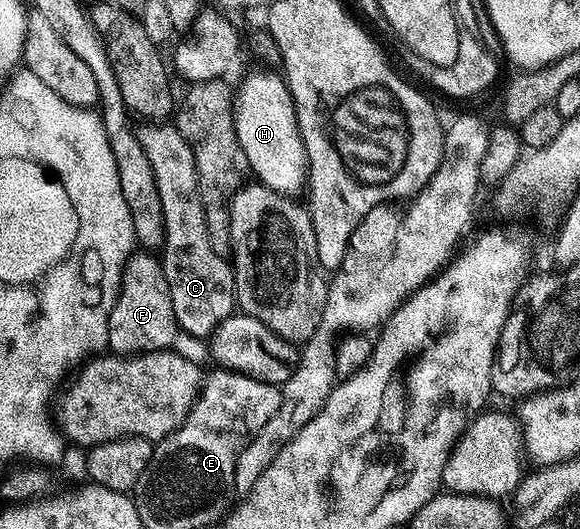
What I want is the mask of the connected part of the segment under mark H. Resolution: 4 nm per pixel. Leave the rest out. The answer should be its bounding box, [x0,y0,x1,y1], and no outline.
[234,73,308,196]

